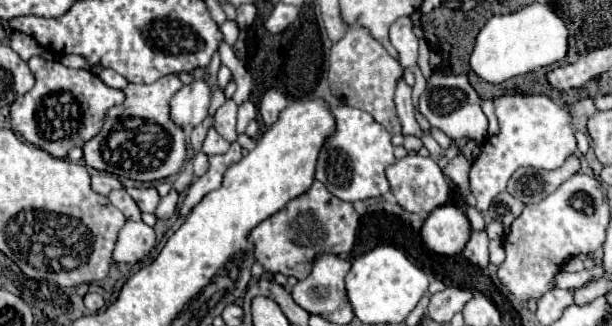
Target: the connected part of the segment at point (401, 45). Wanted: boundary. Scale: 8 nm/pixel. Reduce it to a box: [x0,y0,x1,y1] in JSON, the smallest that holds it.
[391,17,419,67]

